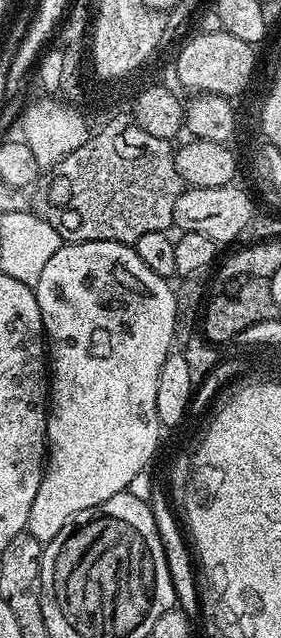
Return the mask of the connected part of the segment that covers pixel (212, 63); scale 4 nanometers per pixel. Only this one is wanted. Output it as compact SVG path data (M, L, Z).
M213 30L192 36L179 49L174 71L178 74L179 85L187 87L190 93L235 97L249 85L254 75L255 48L248 41L240 41L240 37L232 37L232 33Z

